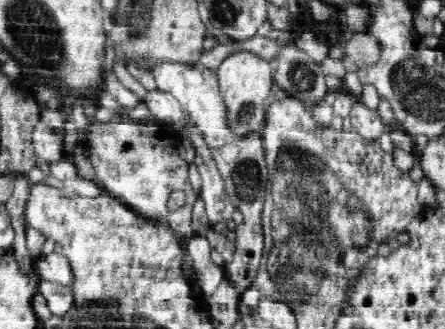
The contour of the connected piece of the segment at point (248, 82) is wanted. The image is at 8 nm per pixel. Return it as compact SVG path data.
M253 51L230 52L216 69L220 75L222 96L230 106L230 116L237 125L238 132L246 132L251 128L262 128L265 117L265 105L272 98L270 95L274 77L272 63L256 55Z

